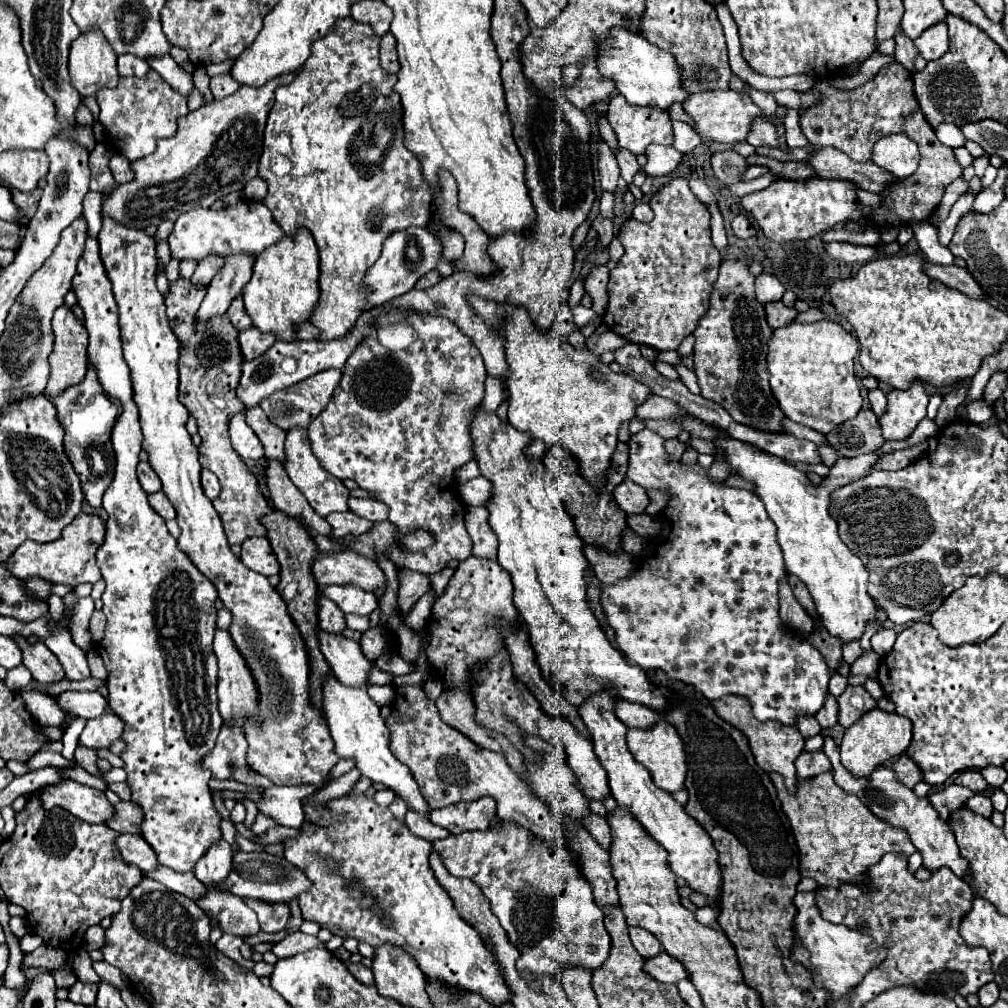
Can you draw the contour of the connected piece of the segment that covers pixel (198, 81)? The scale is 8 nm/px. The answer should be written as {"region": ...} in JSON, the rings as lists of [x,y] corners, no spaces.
{"region":[[[196,68],[196,70],[192,72],[192,82],[194,82],[194,86],[206,96],[206,100],[212,100],[212,94],[210,94],[210,88],[208,88],[210,78],[208,78],[208,74],[204,72],[204,68]]]}

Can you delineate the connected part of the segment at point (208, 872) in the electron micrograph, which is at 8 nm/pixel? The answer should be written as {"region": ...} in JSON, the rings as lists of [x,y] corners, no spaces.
{"region":[[[226,840],[214,842],[208,852],[196,862],[194,874],[200,882],[218,882],[218,878],[226,878],[230,872],[230,862],[232,858],[232,846]]]}

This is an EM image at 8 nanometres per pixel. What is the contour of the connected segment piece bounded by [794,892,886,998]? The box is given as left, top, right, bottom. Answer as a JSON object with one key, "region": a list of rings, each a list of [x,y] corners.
{"region":[[[798,892],[794,896],[796,904],[796,918],[794,918],[794,934],[802,940],[802,946],[810,954],[812,964],[812,980],[816,986],[824,988],[832,998],[842,998],[854,992],[854,988],[862,982],[868,970],[878,966],[886,960],[886,948],[868,948],[874,940],[868,934],[862,934],[858,930],[852,930],[844,924],[836,926],[820,916],[820,910],[816,906],[814,892]]]}

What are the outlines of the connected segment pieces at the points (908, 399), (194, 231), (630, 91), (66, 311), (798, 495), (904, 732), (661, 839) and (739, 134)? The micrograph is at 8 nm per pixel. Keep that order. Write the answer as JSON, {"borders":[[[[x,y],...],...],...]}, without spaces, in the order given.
{"borders":[[[[914,382],[910,390],[892,390],[888,394],[886,412],[878,418],[884,440],[906,440],[914,428],[926,418],[928,394],[922,382]]],[[[242,200],[238,206],[230,208],[220,208],[220,210],[210,210],[210,208],[194,208],[182,214],[176,224],[172,234],[168,236],[172,256],[176,260],[198,260],[204,258],[206,254],[218,254],[226,258],[228,254],[236,252],[246,252],[252,256],[258,256],[264,248],[272,246],[284,236],[282,228],[274,222],[274,216],[262,202],[254,200]]],[[[614,28],[610,38],[602,42],[600,48],[600,74],[612,78],[616,82],[616,90],[630,102],[638,106],[654,106],[666,110],[674,102],[684,102],[690,92],[682,86],[682,70],[672,54],[660,50],[658,46],[650,44],[640,34],[630,34],[622,28]]],[[[66,304],[54,312],[52,330],[56,336],[54,352],[50,354],[50,380],[46,386],[46,394],[56,396],[68,386],[82,382],[88,366],[86,346],[88,334],[86,328],[76,320],[72,308]]],[[[720,438],[714,442],[716,454],[726,454],[726,460],[738,470],[738,476],[756,484],[754,494],[766,504],[766,512],[778,528],[778,544],[784,552],[786,572],[798,576],[808,586],[822,626],[842,644],[860,640],[866,632],[866,626],[870,622],[878,622],[876,606],[866,592],[868,570],[862,566],[860,558],[850,554],[848,546],[844,546],[840,540],[828,506],[830,492],[866,476],[866,472],[878,462],[878,456],[870,452],[862,458],[838,458],[836,466],[830,470],[830,476],[826,476],[822,484],[814,486],[806,474],[796,470],[792,464],[760,452],[746,442],[734,438]]],[[[880,708],[866,712],[854,726],[846,728],[840,742],[840,762],[856,778],[868,778],[878,766],[888,762],[894,756],[900,756],[908,750],[912,740],[912,722],[900,714],[888,714]]],[[[610,692],[592,694],[586,698],[586,702],[578,708],[582,714],[582,720],[586,722],[586,728],[592,734],[594,752],[602,764],[602,768],[608,772],[608,784],[612,790],[614,800],[618,806],[626,808],[640,824],[642,828],[654,838],[666,852],[668,852],[668,868],[694,890],[708,898],[710,908],[718,908],[718,898],[722,892],[722,876],[720,866],[716,860],[716,848],[712,846],[710,836],[704,832],[704,828],[686,814],[684,806],[678,804],[668,792],[660,790],[654,782],[646,766],[634,760],[626,746],[626,726],[616,718],[614,714],[614,698]]],[[[708,90],[700,94],[692,94],[686,100],[684,110],[694,118],[696,130],[700,136],[710,138],[714,142],[740,142],[748,138],[748,132],[752,130],[752,124],[756,118],[768,120],[766,112],[758,108],[748,94],[736,92],[736,90]]]]}

